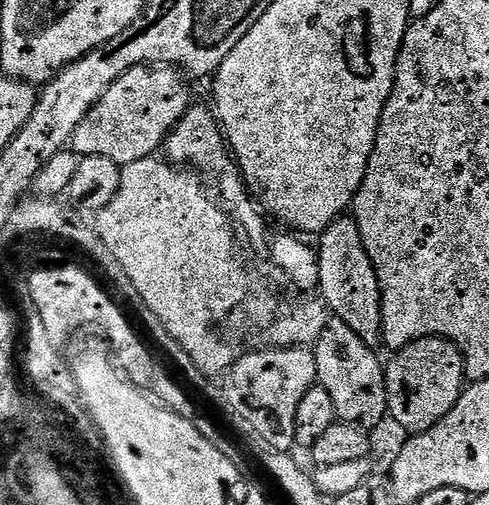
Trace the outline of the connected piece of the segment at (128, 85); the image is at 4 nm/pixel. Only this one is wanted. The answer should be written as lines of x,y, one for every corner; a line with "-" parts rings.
160,63
137,65
127,71
107,87
83,123
75,127
72,152
78,158
103,155
103,159
111,159
122,167
154,156
171,130
181,122
185,110
190,108
189,89
184,79
176,68

